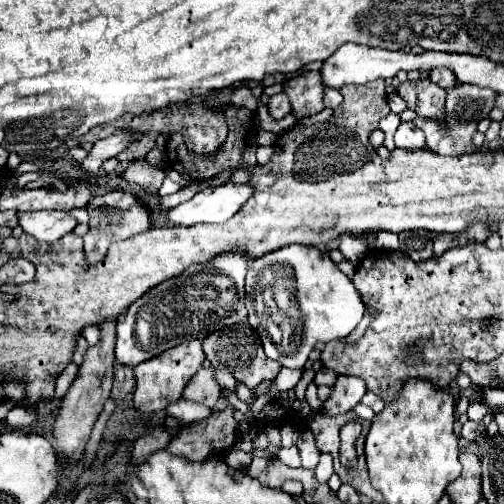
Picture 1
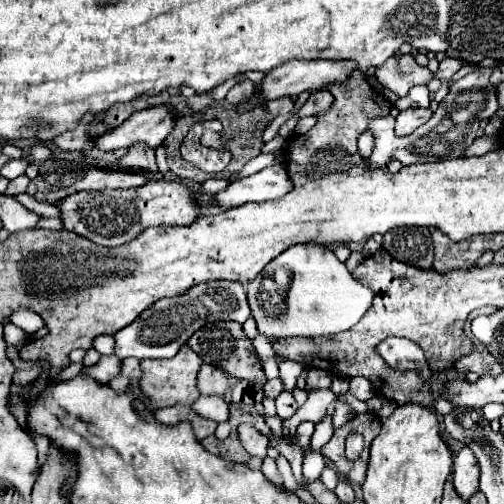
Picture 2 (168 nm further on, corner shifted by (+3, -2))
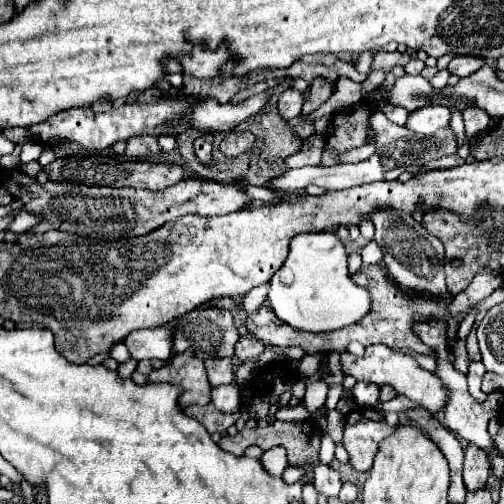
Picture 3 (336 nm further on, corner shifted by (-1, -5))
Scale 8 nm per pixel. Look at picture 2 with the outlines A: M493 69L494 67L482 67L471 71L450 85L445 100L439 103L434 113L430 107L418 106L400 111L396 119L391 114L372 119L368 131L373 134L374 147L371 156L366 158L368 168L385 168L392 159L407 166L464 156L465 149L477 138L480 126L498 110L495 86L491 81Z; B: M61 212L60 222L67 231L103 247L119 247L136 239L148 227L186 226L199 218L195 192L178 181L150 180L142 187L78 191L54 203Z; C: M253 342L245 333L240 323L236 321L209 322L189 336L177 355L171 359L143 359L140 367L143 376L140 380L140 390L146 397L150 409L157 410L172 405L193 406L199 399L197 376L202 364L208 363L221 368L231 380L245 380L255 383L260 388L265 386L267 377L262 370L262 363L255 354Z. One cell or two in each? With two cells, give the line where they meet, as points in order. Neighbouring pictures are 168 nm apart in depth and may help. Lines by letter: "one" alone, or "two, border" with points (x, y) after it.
A: two, border (433, 113), (417, 128), (404, 135), (399, 135), (394, 131), (396, 119)
B: one
C: two, border (186, 343), (195, 353), (202, 363)

